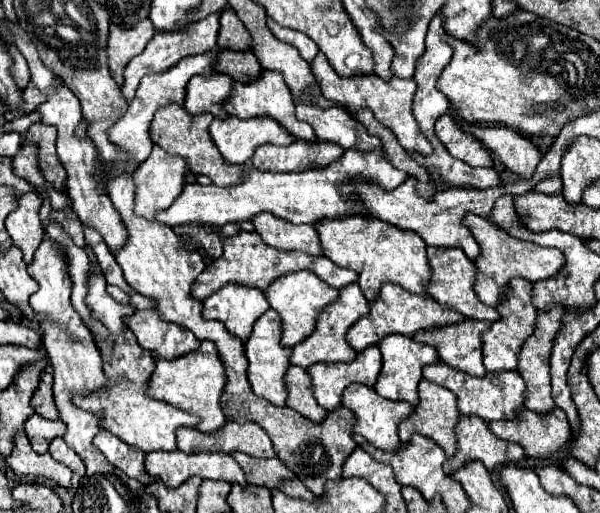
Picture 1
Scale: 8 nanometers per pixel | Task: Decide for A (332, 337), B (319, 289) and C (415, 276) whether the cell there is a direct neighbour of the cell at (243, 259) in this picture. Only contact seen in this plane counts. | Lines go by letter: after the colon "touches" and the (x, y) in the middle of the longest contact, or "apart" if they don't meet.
A: touches (347, 284)
B: touches (301, 270)
C: touches (341, 266)

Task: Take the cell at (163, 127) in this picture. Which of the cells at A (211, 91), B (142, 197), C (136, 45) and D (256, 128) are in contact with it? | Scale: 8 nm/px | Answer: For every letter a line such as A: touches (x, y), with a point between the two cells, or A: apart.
A: touches (196, 114)
B: touches (172, 154)
C: apart
D: touches (219, 150)

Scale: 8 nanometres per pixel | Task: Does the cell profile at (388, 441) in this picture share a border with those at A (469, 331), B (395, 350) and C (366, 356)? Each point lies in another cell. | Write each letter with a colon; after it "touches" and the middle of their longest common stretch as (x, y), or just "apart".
A: apart
B: touches (391, 398)
C: touches (350, 385)

